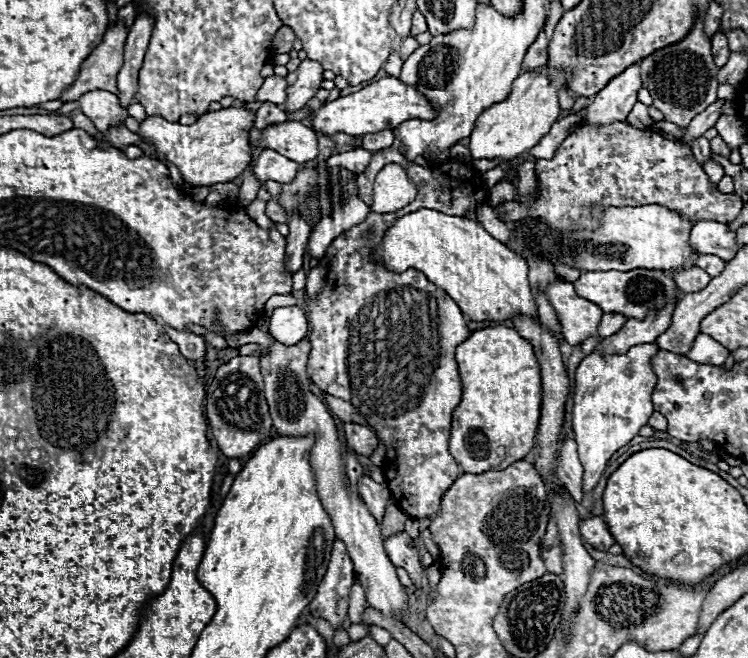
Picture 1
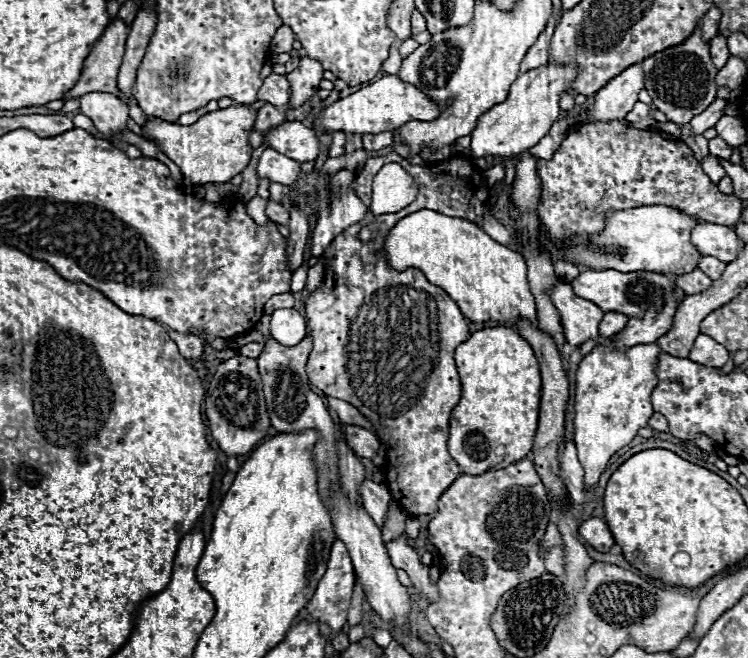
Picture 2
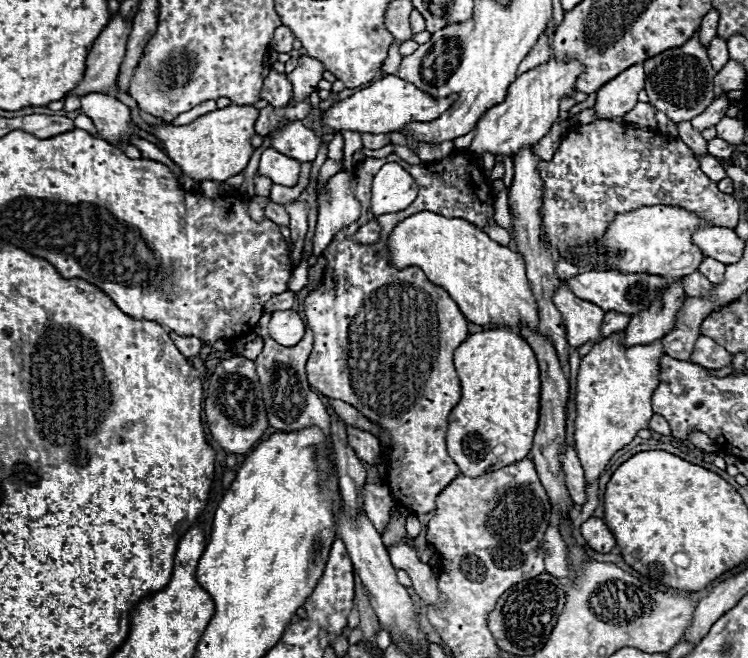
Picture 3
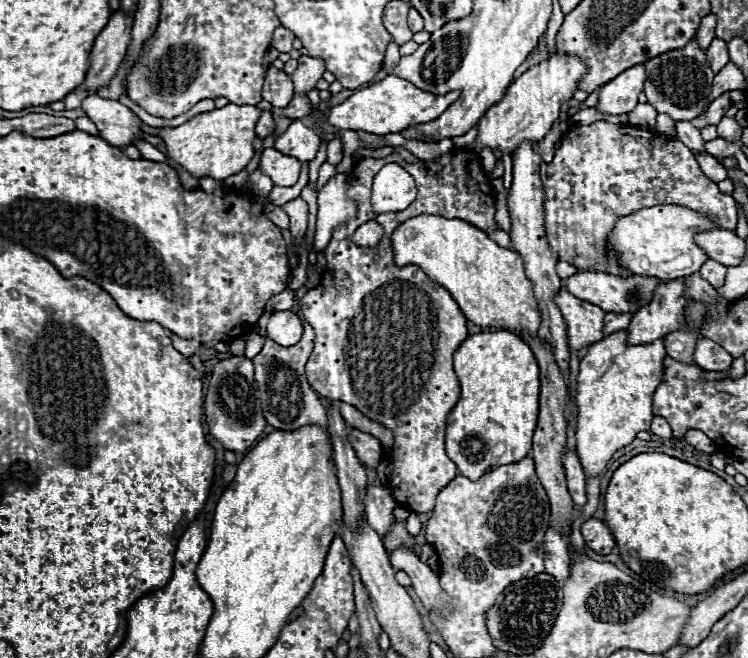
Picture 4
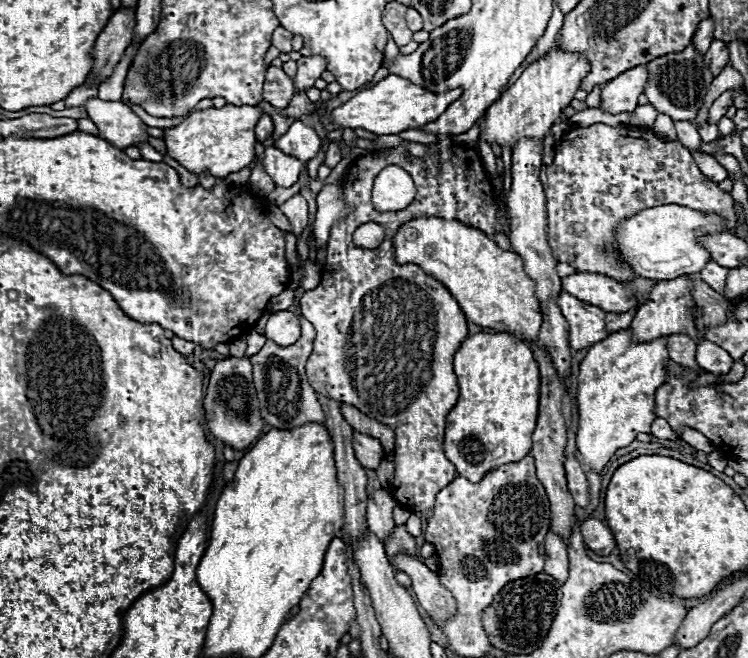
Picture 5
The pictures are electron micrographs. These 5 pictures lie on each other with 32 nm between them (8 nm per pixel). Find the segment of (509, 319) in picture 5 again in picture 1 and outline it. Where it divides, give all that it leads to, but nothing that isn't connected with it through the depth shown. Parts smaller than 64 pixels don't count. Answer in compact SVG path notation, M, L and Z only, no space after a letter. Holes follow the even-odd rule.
M428 208L410 212L388 228L382 244L376 248L376 258L394 272L404 272L408 268L420 270L474 322L508 322L518 314L530 318L536 316L534 296L528 286L526 260L494 240L474 220L448 216Z

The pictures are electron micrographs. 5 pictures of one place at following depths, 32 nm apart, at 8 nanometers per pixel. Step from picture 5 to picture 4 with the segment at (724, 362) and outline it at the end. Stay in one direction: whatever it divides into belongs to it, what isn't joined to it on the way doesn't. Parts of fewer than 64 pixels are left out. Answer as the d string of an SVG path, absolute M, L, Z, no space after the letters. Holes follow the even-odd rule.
M700 338L696 344L696 352L694 352L694 360L700 368L704 370L712 370L712 372L724 372L730 368L732 364L732 356L718 346L716 342L708 340L708 338Z

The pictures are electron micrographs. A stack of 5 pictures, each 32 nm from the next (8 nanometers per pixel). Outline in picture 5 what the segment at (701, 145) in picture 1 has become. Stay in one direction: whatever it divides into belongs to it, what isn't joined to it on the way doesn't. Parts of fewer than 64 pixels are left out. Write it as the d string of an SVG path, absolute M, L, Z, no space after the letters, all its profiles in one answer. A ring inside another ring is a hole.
M674 122L676 130L678 130L678 140L690 148L690 150L698 150L700 148L700 134L696 132L696 128L692 128L692 122Z

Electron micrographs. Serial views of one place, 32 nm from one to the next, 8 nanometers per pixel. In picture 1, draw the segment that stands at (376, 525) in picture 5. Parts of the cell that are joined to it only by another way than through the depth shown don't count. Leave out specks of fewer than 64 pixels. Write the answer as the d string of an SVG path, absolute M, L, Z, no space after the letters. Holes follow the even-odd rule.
M362 476L360 484L358 484L358 492L360 492L360 498L366 502L366 508L370 510L370 514L376 518L378 524L382 524L386 502L390 498L386 484L376 484L372 478Z

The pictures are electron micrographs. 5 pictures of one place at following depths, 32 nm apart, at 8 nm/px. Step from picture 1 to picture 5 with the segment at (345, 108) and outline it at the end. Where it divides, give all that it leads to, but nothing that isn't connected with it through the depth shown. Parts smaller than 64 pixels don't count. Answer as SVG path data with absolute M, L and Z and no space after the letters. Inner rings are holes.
M396 74L386 76L372 88L366 88L358 92L354 98L350 98L346 104L334 108L332 120L340 124L342 128L364 128L376 136L382 134L398 134L408 128L422 128L428 122L434 122L440 114L446 112L446 108L458 100L462 94L462 88L446 90L446 92L430 92L416 84L412 84L406 78L400 78Z

